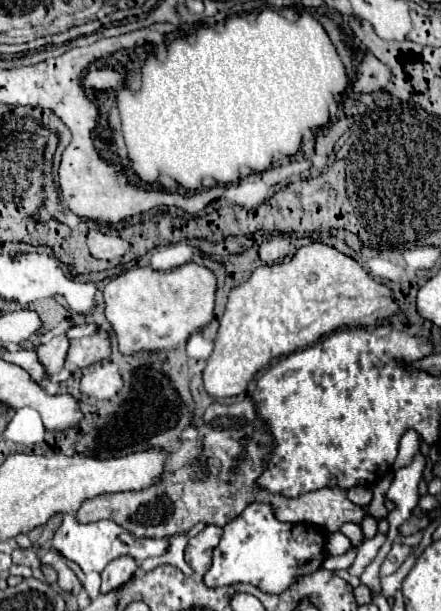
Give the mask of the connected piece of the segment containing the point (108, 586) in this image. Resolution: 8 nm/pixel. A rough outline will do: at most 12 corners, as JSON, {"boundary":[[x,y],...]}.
{"boundary":[[118,557],[102,571],[100,593],[118,591],[138,571],[132,557]]}

